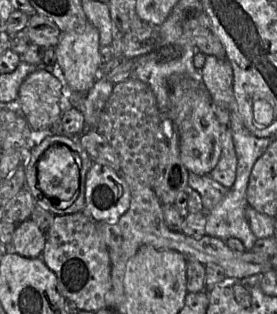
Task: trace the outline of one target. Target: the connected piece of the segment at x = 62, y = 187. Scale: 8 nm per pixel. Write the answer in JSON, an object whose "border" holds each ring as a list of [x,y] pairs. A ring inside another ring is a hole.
{"border":[[[52,145],[37,165],[40,190],[53,202],[68,200],[80,186],[81,159],[66,145]]]}

